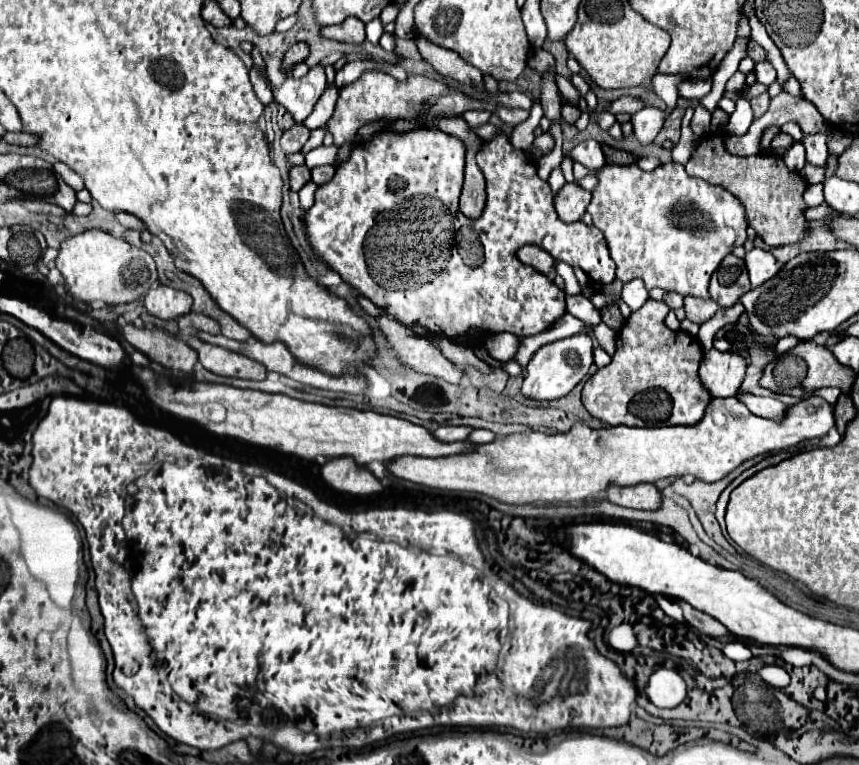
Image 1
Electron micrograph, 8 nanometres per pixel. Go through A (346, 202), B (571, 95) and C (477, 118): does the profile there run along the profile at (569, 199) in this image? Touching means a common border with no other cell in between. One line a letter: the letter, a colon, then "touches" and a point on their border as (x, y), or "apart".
A: touches (559, 216)
B: apart
C: apart

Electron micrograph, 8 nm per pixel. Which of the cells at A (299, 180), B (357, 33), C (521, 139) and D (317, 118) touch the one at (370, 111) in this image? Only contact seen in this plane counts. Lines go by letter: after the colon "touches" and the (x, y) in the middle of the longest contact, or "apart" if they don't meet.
A: apart
B: apart
C: touches (523, 121)
D: touches (335, 107)

